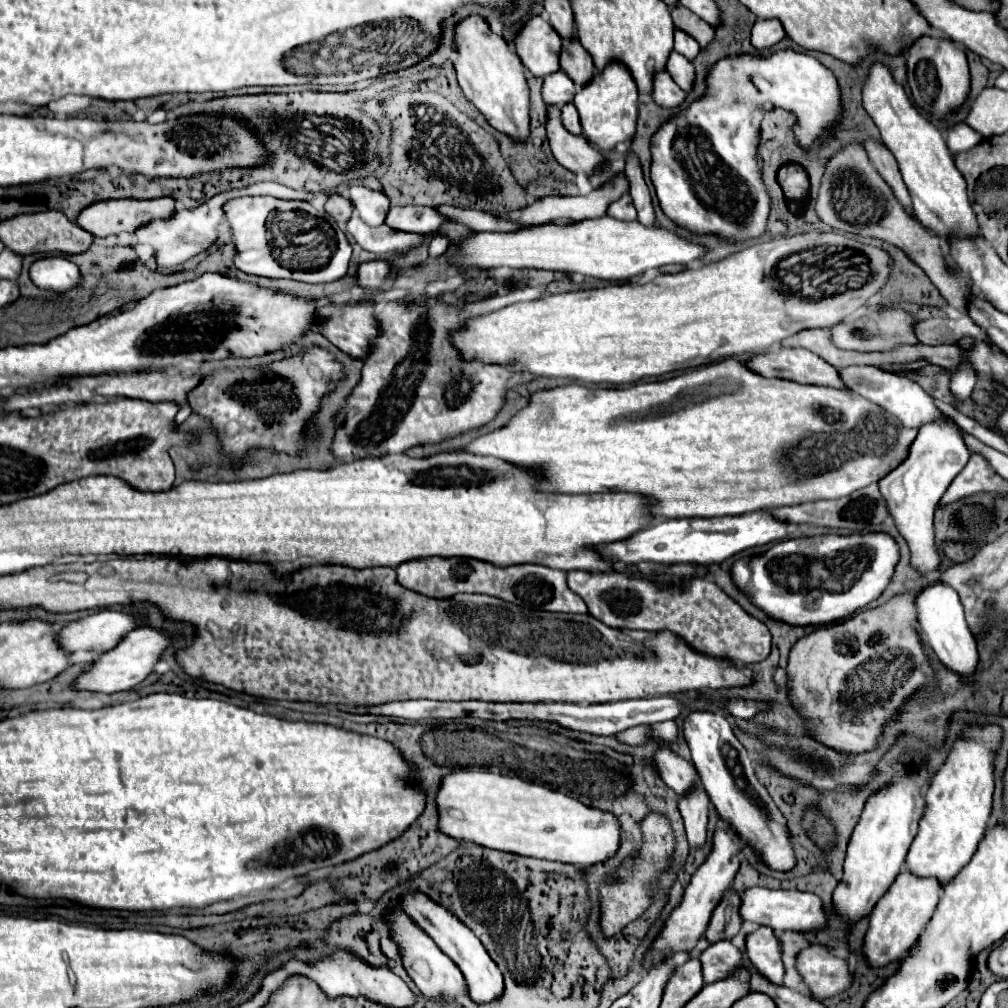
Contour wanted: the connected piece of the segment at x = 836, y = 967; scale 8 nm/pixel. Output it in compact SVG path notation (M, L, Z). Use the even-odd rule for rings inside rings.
M808 946L796 956L796 970L808 986L812 998L824 1000L850 986L848 962L830 954L826 946Z

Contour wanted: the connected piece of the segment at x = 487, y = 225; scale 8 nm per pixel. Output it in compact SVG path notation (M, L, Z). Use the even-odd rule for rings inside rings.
M448 204L436 206L436 210L450 222L466 226L470 232L518 232L520 228L528 226L518 226L512 224L512 220L498 220L498 216L490 216L488 212L480 210L470 210L470 208L452 208Z

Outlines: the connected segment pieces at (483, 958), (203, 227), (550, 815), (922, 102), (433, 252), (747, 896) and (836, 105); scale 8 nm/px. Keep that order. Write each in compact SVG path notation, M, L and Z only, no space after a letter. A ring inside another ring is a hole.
M424 892L402 894L400 896L400 906L436 942L436 946L446 956L450 956L454 960L454 964L460 968L460 972L466 978L466 984L468 984L468 990L470 990L470 996L472 996L474 1002L490 1002L490 1000L494 1000L502 994L504 984L502 984L502 974L500 974L498 966L488 956L482 942L454 916L454 912L450 912L442 904L436 904L430 896L424 896Z
M260 182L260 184L246 186L242 190L228 190L228 192L222 192L218 196L212 196L212 200L208 200L196 208L176 210L170 216L170 220L150 220L142 228L136 228L134 234L142 244L150 244L156 250L156 260L160 266L170 268L170 266L176 266L176 264L192 258L194 254L206 250L216 240L216 236L218 236L216 226L224 218L224 210L222 210L224 202L228 202L232 198L240 198L240 196L258 196L258 194L270 194L274 198L284 198L284 200L314 200L316 198L316 194L284 188L282 184L276 184L276 182Z
M452 772L440 782L436 806L438 832L484 848L556 860L578 868L604 862L618 850L620 826L612 814L588 808L566 794L520 778L492 772Z
M920 36L910 48L908 48L908 86L912 90L912 100L920 112L926 116L942 118L950 114L954 108L958 108L970 90L970 70L966 62L966 54L960 44L938 38L938 36Z
M439 234L435 235L432 238L428 247L429 256L435 258L442 255L446 251L448 245L449 245L448 237Z
M748 888L740 894L740 918L744 922L770 926L774 930L814 930L826 924L826 914L822 908L822 900L816 894L800 892L800 890L768 890L768 888Z
M778 50L768 56L756 54L736 54L724 56L716 64L712 64L706 72L706 94L694 100L688 108L680 110L672 118L668 118L652 136L652 170L650 178L656 188L656 196L660 200L660 208L666 216L670 216L676 224L696 232L696 234L720 234L732 242L758 238L766 230L768 222L768 194L762 182L762 170L756 158L756 142L752 128L752 112L772 102L784 110L790 110L798 116L798 124L794 128L796 138L802 148L810 148L816 138L820 138L832 124L840 118L840 88L834 74L822 66L816 58L794 52L794 50Z

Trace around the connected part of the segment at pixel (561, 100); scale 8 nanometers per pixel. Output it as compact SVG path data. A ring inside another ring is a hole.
M552 72L552 76L544 78L544 86L542 86L542 98L544 104L556 104L556 106L564 106L568 102L574 100L578 88L576 84L564 74L564 72Z

